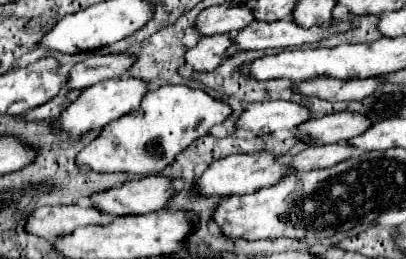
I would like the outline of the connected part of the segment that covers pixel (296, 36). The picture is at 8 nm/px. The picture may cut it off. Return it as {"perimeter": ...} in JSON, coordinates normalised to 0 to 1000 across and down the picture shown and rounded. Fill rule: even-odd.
{"perimeter":[[[719,73],[675,81],[675,89],[621,81],[611,104],[591,112],[576,135],[571,158],[596,197],[616,197],[616,189],[709,189],[709,181],[739,181],[749,166],[783,166],[798,143],[813,143],[823,127],[842,127],[842,120],[857,120],[857,112],[862,112],[857,89],[749,112],[749,104],[729,97]]]}

